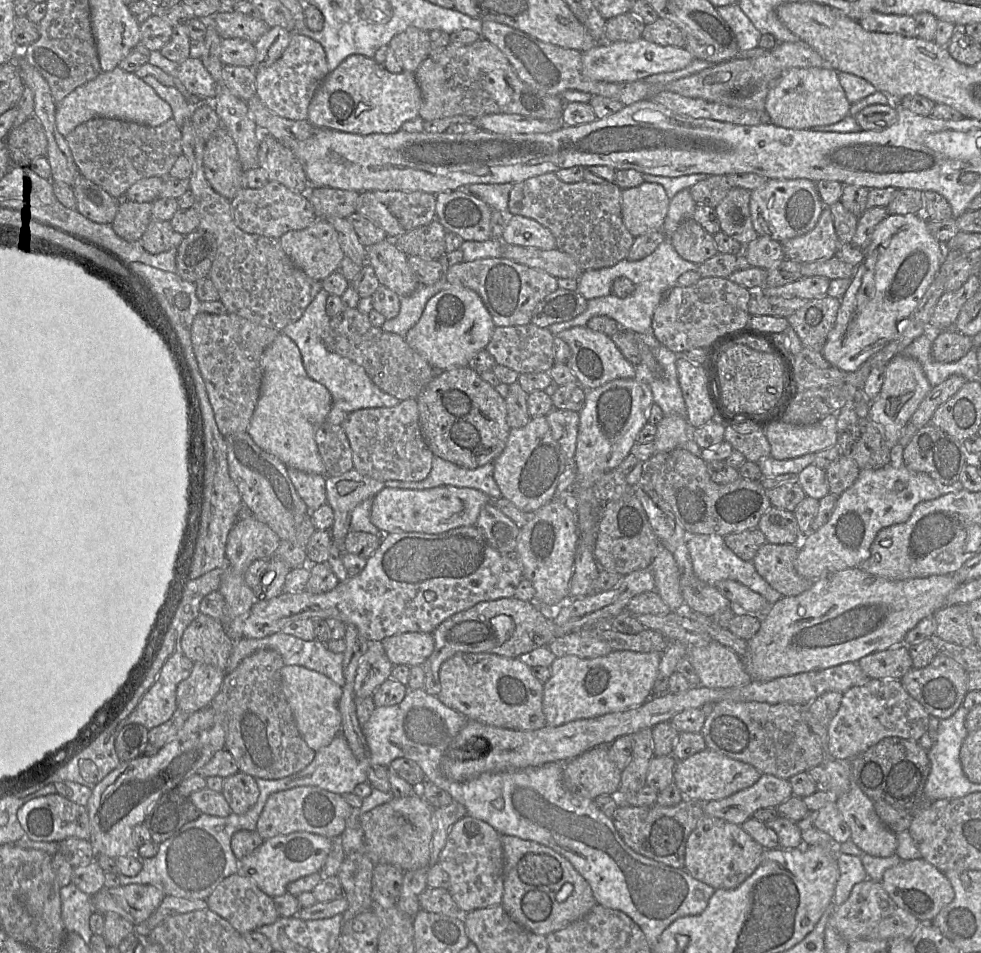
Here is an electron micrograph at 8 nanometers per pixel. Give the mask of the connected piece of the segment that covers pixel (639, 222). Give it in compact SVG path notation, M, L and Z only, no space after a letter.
M644 182L622 190L622 219L634 238L663 230L670 199L663 186Z

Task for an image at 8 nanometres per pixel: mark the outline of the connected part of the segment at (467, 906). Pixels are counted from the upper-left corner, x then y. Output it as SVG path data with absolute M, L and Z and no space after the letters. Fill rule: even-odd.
M465 816L451 827L439 859L449 877L449 893L464 913L499 906L503 897L504 855L501 835L487 823Z

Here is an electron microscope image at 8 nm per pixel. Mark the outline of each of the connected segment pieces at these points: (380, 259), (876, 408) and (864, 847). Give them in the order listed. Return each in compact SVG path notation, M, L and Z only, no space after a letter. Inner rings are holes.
M386 239L366 248L367 263L373 267L380 285L392 290L399 297L410 296L420 287L408 264L408 255L397 247L394 240Z
M897 355L888 362L881 390L870 402L868 418L880 427L890 449L898 449L902 429L931 389L921 364L914 358Z
M851 767L851 784L849 790L843 795L833 798L836 806L838 807L844 821L848 824L851 830L851 840L853 843L862 850L865 854L874 857L890 857L896 853L898 846L897 834L890 830L878 817L874 802L868 798L857 786L854 780L852 780L852 767Z

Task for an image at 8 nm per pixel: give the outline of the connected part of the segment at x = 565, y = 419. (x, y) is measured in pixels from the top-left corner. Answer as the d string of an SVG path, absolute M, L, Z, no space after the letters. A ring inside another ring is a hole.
M552 409L546 416L555 441L566 460L566 467L573 461L579 426L579 413L571 410Z

